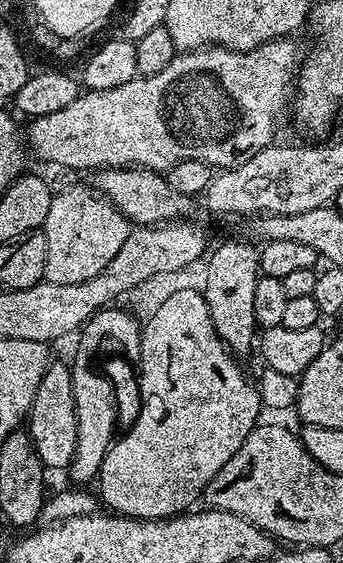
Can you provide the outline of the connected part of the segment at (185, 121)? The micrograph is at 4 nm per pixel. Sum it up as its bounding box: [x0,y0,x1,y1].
[24,38,294,174]

